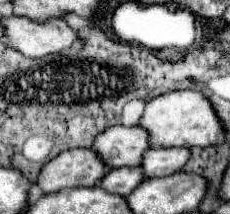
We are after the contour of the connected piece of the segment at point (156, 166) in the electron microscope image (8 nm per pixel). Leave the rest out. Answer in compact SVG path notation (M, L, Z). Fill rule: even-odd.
M153 147L145 153L143 169L147 177L167 177L181 171L189 159L189 147Z

